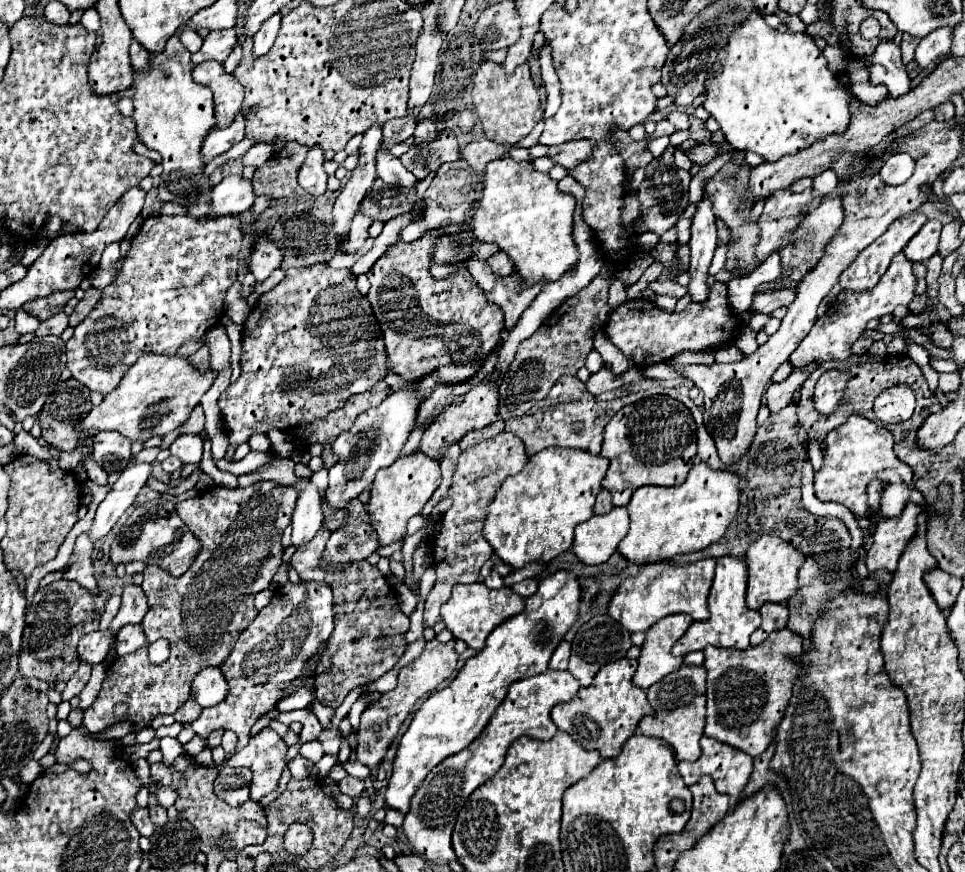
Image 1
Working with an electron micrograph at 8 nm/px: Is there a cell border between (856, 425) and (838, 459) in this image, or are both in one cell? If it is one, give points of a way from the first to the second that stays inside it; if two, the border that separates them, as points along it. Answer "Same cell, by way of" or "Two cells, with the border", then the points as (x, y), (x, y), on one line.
Same cell, by way of (851, 446), (838, 453)

